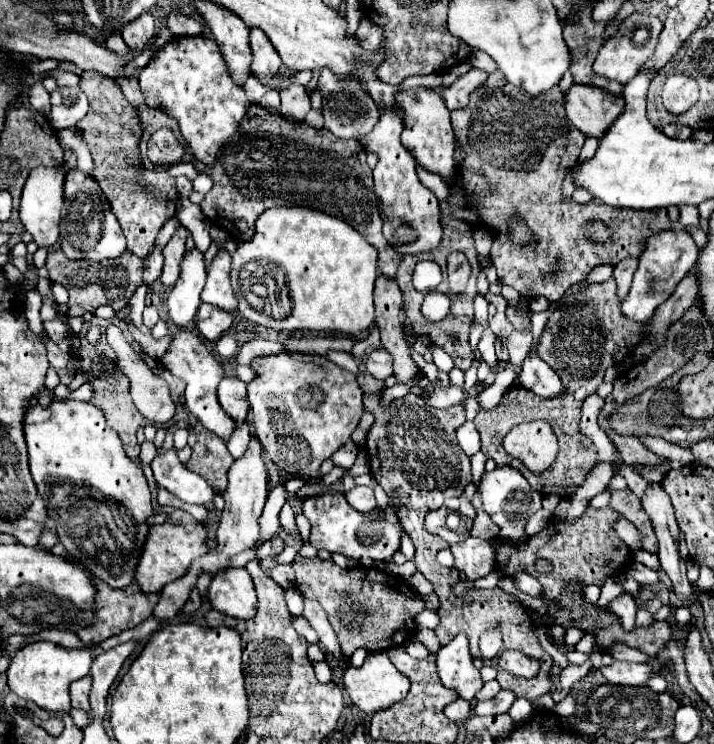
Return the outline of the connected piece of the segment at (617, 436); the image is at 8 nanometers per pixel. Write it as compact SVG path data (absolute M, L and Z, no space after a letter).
M609 429L607 435L615 443L615 447L619 449L621 459L627 461L631 467L635 463L661 463L661 461L665 461L663 457L655 455L653 451L649 451L635 435L621 435L621 433L615 433L613 429Z

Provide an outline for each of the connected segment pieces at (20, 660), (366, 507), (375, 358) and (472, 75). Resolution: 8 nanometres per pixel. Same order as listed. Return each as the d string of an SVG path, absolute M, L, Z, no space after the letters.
M37 641L25 645L21 651L15 653L7 677L9 689L29 701L35 701L39 707L47 711L69 711L69 685L91 671L93 655L87 649L65 649L51 641Z
M359 485L351 493L347 493L347 501L349 501L351 507L355 507L361 513L371 513L377 507L373 489L371 487L363 487L363 485Z
M375 349L367 355L365 369L375 377L375 379L387 379L393 375L393 359L385 349Z
M471 69L467 75L459 77L451 87L443 89L443 99L445 99L445 105L449 111L455 111L455 109L463 109L469 105L469 95L481 87L487 79L487 73L481 71L481 69Z

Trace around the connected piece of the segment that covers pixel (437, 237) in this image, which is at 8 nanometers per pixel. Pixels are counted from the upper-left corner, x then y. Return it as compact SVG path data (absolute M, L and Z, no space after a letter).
M356 63L355 68L363 84L367 87L368 92L373 100L381 107L381 119L373 127L371 133L363 137L363 147L367 151L377 153L379 161L377 167L373 169L373 181L375 181L375 195L379 199L379 209L381 209L381 219L383 219L383 235L397 249L401 255L415 255L421 251L431 251L435 245L439 245L443 237L443 227L439 223L439 201L437 197L421 185L417 171L415 171L415 159L413 155L403 147L399 135L403 131L403 119L397 114L393 107L395 93L402 88L411 89L418 86L429 87L442 92L442 75L431 74L428 76L412 76L406 78L397 86L383 83L381 79L371 71L370 67L362 63Z

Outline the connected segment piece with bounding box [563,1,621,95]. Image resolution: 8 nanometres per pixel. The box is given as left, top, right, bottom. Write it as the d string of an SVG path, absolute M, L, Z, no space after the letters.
M587 1L577 11L577 21L571 21L563 27L563 35L567 45L573 49L573 65L571 75L575 83L579 85L593 85L599 89L605 89L609 93L621 93L621 85L617 81L609 81L605 77L599 77L593 71L593 61L597 57L599 47L605 41L605 27L609 23L593 21L591 11L597 1Z

